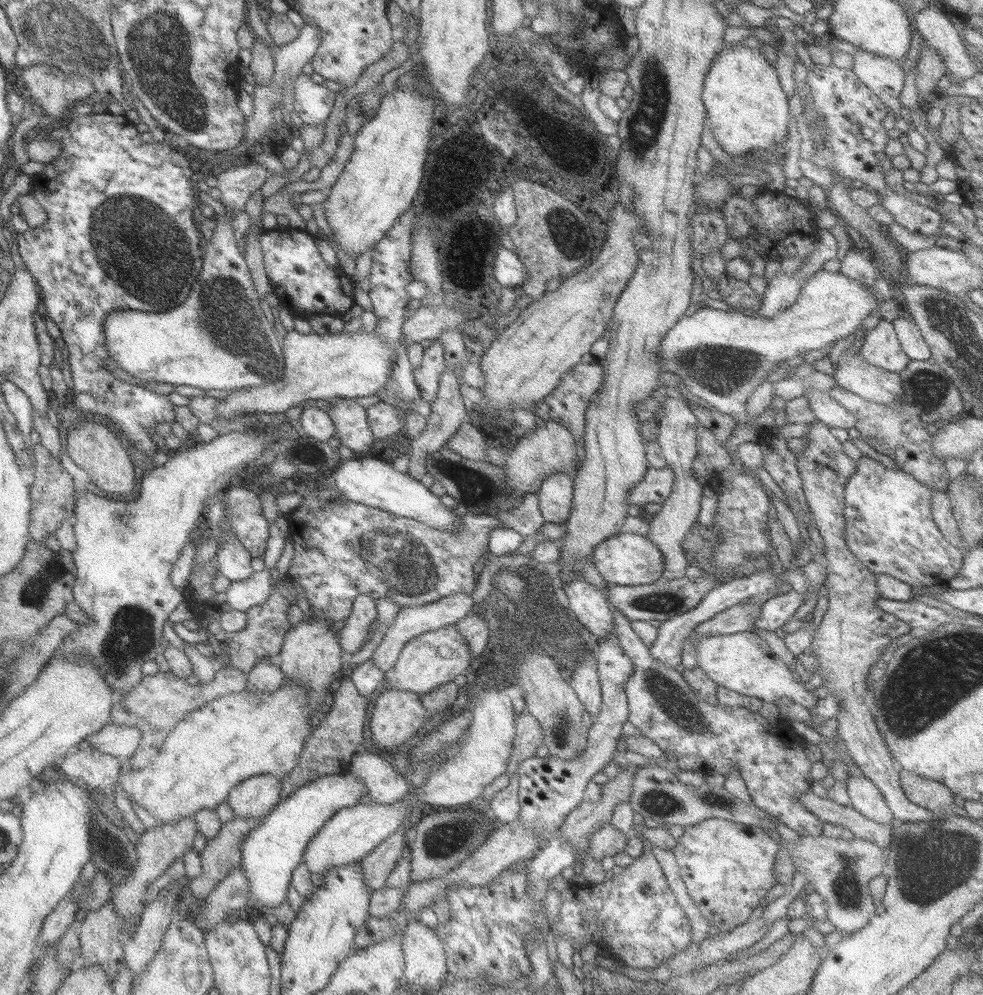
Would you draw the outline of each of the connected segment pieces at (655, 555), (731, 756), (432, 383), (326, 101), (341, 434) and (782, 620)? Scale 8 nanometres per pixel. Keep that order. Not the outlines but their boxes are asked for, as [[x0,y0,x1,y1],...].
[[590,533,663,586],[611,609,821,836],[413,341,445,405],[293,78,336,124],[325,398,374,456],[751,590,811,632]]

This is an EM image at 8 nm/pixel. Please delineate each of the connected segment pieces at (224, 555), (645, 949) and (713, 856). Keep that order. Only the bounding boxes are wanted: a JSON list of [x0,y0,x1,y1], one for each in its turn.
[[216,533,252,582],[551,846,691,972],[670,818,779,933]]

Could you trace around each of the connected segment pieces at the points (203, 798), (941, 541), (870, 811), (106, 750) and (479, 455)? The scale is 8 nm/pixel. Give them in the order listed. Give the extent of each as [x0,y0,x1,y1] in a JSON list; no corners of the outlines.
[[118,680,311,825],[842,456,964,588],[845,775,894,825],[83,724,140,765],[445,423,489,462]]

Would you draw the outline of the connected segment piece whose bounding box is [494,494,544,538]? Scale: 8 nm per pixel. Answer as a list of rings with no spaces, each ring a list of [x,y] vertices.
[[[524,494],[511,510],[495,511],[494,517],[503,527],[517,531],[522,538],[540,532],[541,525],[544,523],[534,494]]]

